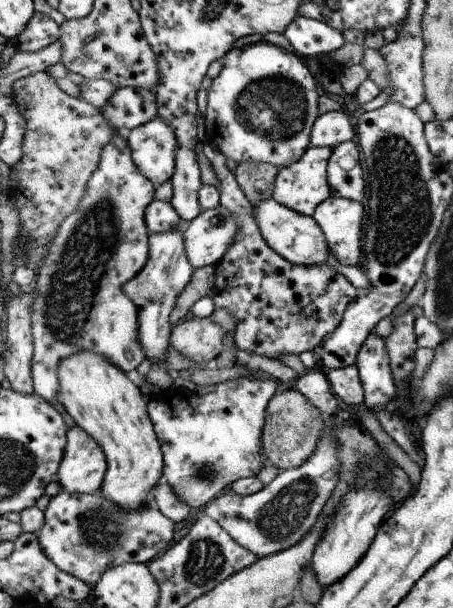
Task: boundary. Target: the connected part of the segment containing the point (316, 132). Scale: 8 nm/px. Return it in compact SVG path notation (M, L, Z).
M345 110L329 112L317 117L313 131L310 133L310 147L327 146L334 148L343 142L353 140L356 137L353 125Z

